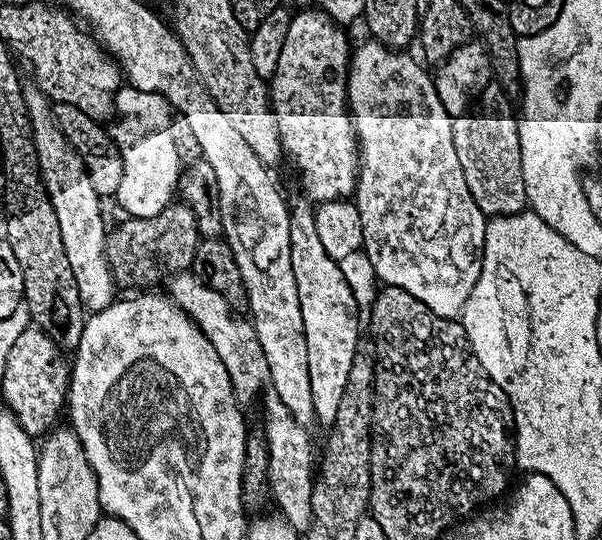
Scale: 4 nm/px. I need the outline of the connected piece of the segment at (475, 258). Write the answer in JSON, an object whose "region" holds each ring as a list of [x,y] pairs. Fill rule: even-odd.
{"region":[[[367,40],[360,47],[353,49],[350,54],[350,61],[348,64],[348,109],[352,116],[352,127],[356,133],[356,144],[358,147],[358,169],[356,172],[356,189],[354,191],[354,201],[358,208],[358,216],[362,216],[362,236],[364,237],[363,251],[364,255],[370,260],[370,264],[374,268],[377,279],[384,286],[397,286],[402,288],[406,292],[410,292],[410,296],[414,296],[414,300],[422,300],[422,304],[426,304],[426,308],[433,310],[438,316],[443,318],[456,318],[461,313],[466,304],[466,300],[470,296],[470,292],[474,288],[474,284],[478,284],[478,276],[482,272],[482,260],[484,259],[484,241],[486,240],[486,228],[488,227],[486,221],[486,215],[480,211],[478,204],[474,204],[474,196],[470,196],[470,188],[466,188],[466,176],[462,176],[462,164],[458,164],[458,152],[454,152],[454,136],[452,135],[452,120],[450,115],[446,112],[446,108],[442,108],[442,100],[438,100],[438,92],[436,91],[436,83],[433,75],[428,74],[423,70],[425,67],[421,65],[419,61],[415,62],[414,59],[400,48],[393,48],[391,46],[385,46],[384,43],[375,40]]]}

